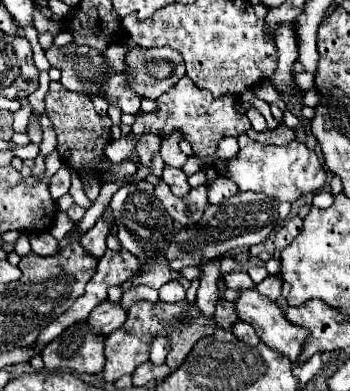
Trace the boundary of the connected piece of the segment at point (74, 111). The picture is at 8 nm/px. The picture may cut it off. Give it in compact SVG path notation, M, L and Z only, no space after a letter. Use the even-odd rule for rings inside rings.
M52 81L50 83L50 89L46 93L46 115L48 119L52 121L54 125L54 131L56 131L56 139L58 139L58 155L62 159L62 163L70 169L74 169L80 177L84 177L86 173L112 173L112 179L110 181L128 181L128 183L134 183L132 181L132 175L136 173L136 167L132 163L112 163L110 167L104 167L104 169L98 169L98 163L102 159L106 159L104 155L104 147L112 141L112 133L110 133L110 127L112 127L112 121L110 117L102 117L96 113L94 105L92 105L92 99L86 95L86 93L74 93L74 91L66 91L62 87L62 83L58 81Z

